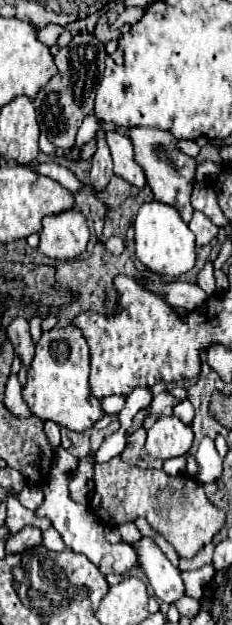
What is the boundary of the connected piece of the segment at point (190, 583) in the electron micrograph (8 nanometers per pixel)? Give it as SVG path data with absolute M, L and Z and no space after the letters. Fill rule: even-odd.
M206 564L198 570L192 570L192 572L182 572L182 580L184 580L184 586L186 586L186 596L194 598L194 600L202 600L204 596L204 586L212 580L214 576L214 566L212 564Z

